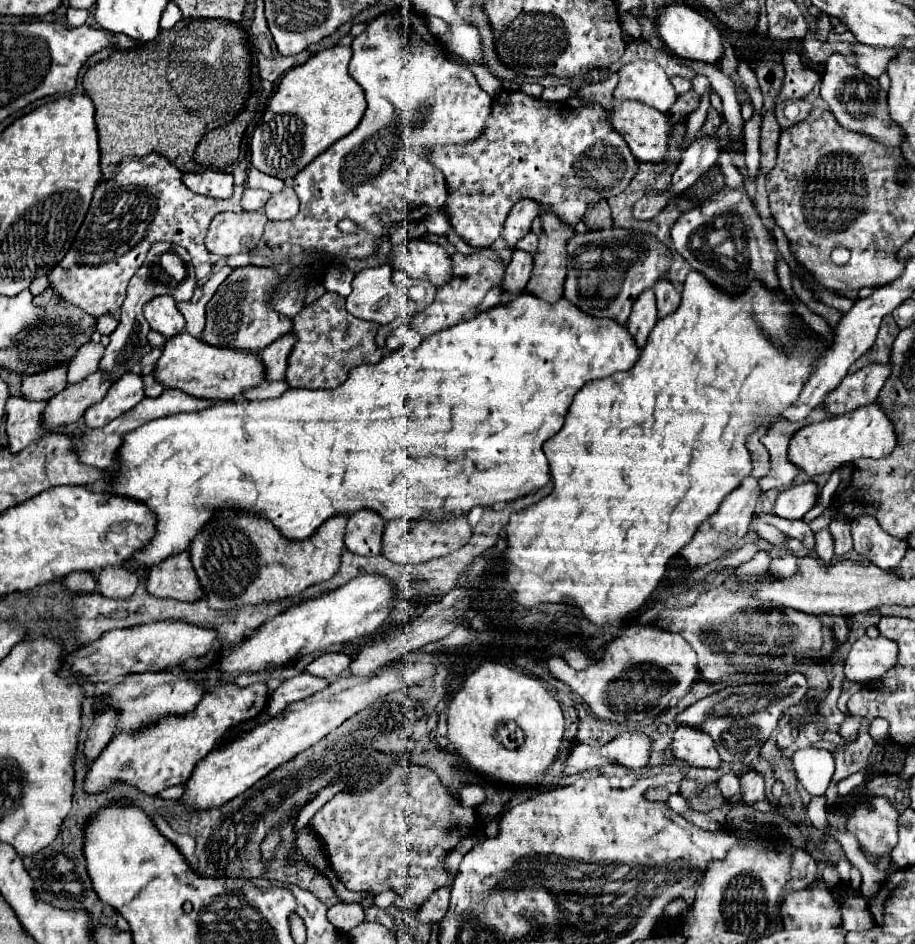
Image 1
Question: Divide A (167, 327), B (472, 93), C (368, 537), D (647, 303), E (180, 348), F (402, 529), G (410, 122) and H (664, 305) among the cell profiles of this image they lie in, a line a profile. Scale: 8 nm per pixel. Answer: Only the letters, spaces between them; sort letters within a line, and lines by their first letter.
A
B G
C
D
E
F
H

